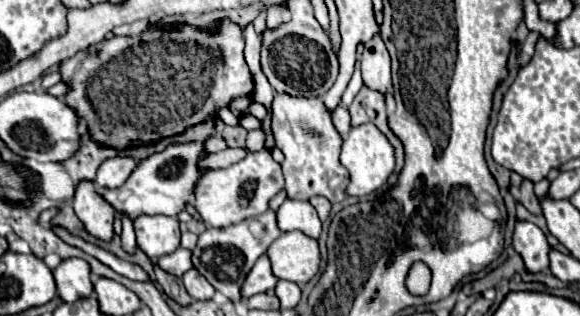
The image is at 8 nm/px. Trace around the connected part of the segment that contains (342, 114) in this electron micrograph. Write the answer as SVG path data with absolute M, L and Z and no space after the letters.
M337 106L337 108L333 110L333 124L335 124L335 128L337 128L343 136L347 136L347 132L351 130L351 116L349 116L349 110L347 110L345 106Z

